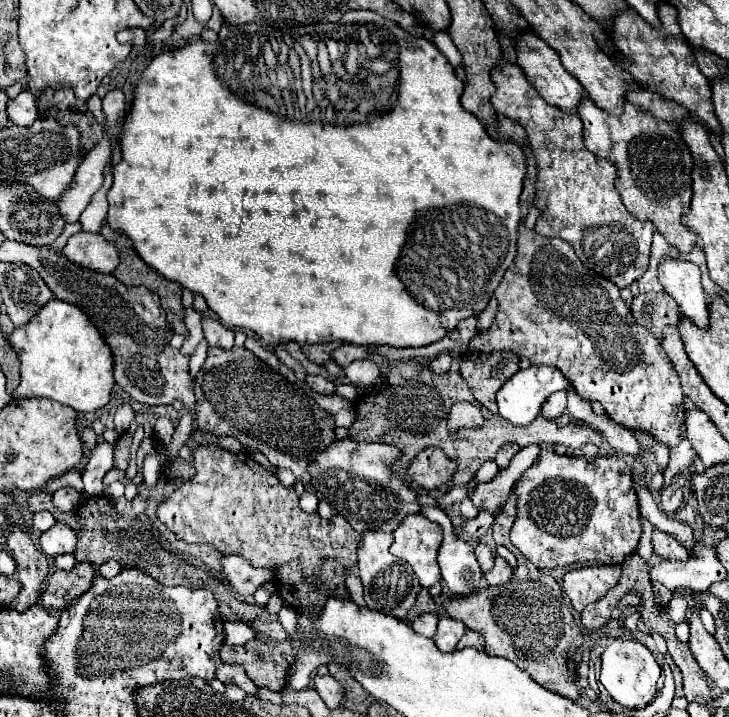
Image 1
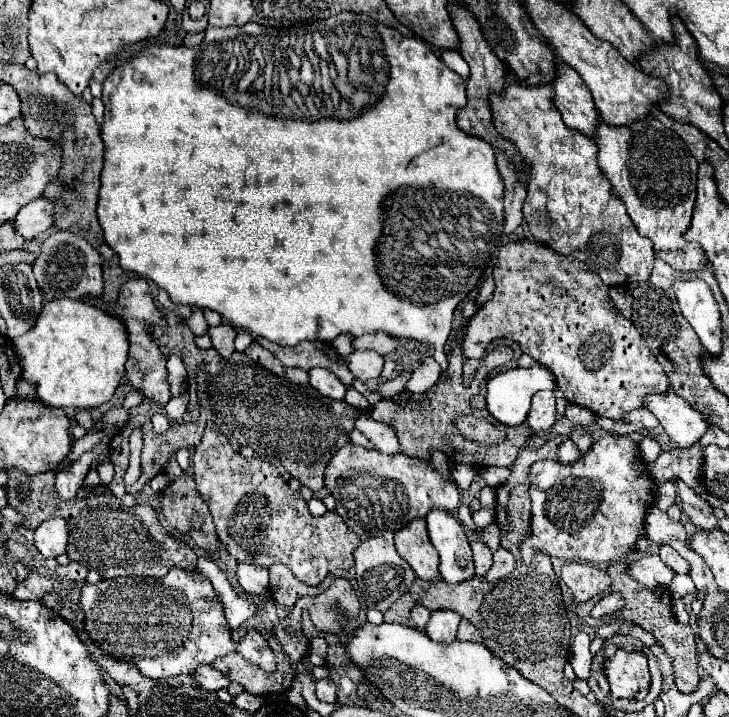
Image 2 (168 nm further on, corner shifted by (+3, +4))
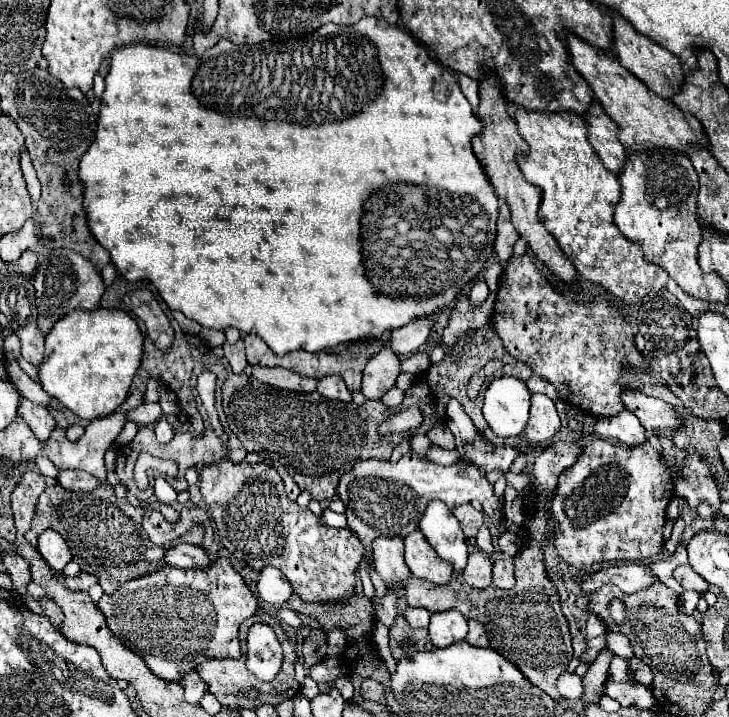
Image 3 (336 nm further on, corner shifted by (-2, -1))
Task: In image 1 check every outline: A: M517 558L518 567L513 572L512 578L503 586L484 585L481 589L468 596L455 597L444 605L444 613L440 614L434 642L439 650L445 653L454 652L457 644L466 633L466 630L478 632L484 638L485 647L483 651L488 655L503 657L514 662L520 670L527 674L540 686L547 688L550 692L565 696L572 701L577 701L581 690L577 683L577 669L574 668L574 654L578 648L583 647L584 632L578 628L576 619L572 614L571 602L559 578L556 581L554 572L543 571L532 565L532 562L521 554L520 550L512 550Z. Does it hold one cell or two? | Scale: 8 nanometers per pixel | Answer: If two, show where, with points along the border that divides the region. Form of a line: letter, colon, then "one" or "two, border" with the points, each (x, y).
A: two, border (443, 613), (458, 619), (466, 629)

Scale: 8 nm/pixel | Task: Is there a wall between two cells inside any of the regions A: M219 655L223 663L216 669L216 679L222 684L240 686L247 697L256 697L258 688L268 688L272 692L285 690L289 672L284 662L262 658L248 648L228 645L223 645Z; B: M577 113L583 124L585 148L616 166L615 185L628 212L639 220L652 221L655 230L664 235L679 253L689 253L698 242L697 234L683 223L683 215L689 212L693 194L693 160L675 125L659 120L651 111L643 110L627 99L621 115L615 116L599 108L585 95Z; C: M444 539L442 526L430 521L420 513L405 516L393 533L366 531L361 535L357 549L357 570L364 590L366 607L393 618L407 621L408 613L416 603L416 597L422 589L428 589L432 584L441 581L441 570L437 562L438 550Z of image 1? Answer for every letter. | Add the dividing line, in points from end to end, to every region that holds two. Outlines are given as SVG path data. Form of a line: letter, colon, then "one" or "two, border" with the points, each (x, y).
A: two, border (223, 663), (241, 663), (247, 676), (259, 687)
B: one
C: two, border (393, 533), (393, 540), (388, 548), (389, 551), (409, 565), (423, 588)

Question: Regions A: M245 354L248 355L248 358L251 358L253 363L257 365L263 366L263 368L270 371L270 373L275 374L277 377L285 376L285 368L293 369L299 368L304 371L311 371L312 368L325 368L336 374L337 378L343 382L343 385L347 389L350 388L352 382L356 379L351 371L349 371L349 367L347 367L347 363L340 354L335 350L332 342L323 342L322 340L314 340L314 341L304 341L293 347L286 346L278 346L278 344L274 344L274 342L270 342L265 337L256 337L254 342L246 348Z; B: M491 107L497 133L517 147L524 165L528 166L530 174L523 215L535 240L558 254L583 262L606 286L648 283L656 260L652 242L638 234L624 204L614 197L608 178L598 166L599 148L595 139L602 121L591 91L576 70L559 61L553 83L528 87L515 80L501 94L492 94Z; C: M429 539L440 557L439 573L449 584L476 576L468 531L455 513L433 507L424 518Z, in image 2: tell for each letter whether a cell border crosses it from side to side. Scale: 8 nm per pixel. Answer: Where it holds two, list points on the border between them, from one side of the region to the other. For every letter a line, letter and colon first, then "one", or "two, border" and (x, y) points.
A: two, border (254, 342), (268, 349), (285, 367)
B: two, border (552, 83), (553, 105), (560, 113), (562, 120), (570, 128), (576, 129), (594, 139)
C: one

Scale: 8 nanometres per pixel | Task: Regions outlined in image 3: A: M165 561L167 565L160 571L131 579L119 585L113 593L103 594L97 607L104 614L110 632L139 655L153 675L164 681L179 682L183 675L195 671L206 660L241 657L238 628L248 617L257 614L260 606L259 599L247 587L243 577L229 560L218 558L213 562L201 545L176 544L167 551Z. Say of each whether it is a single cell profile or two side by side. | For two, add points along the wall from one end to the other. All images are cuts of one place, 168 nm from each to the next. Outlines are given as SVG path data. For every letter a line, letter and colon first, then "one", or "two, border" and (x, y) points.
A: two, border (212, 561), (209, 567), (204, 568), (183, 568), (167, 564)

